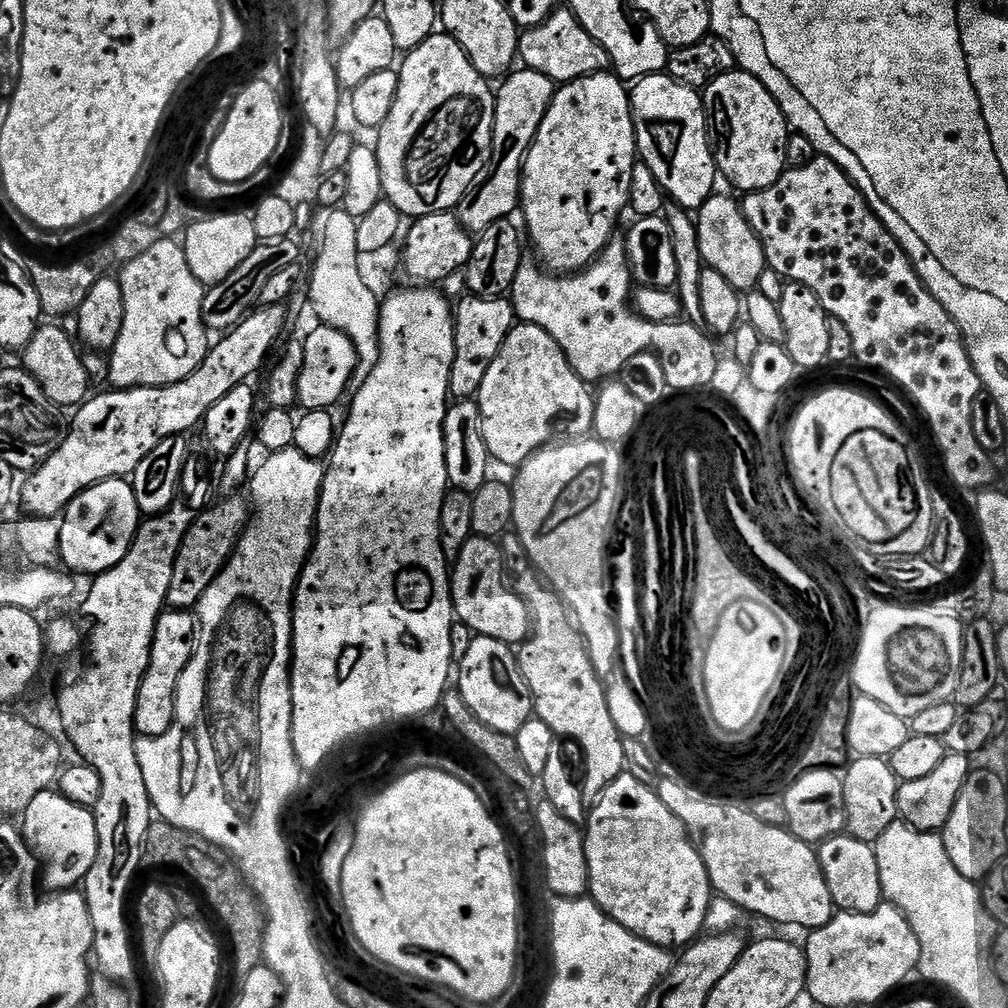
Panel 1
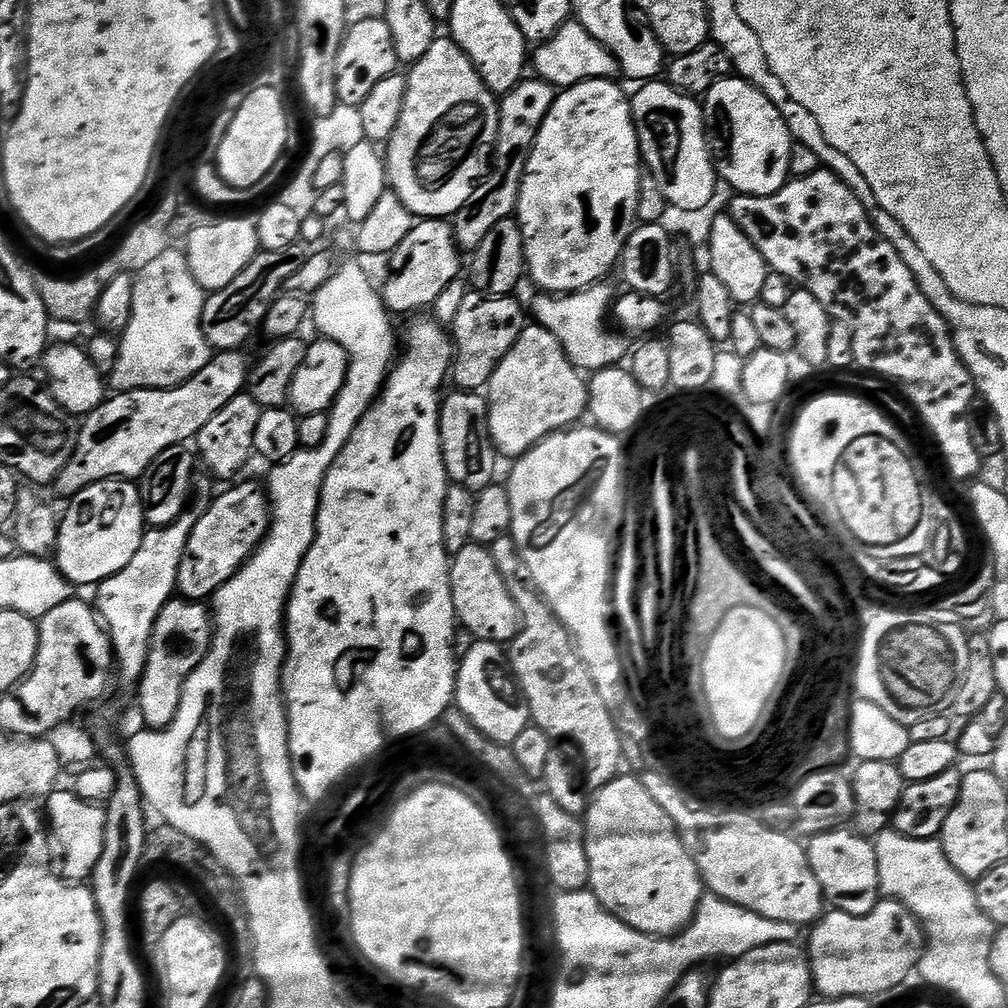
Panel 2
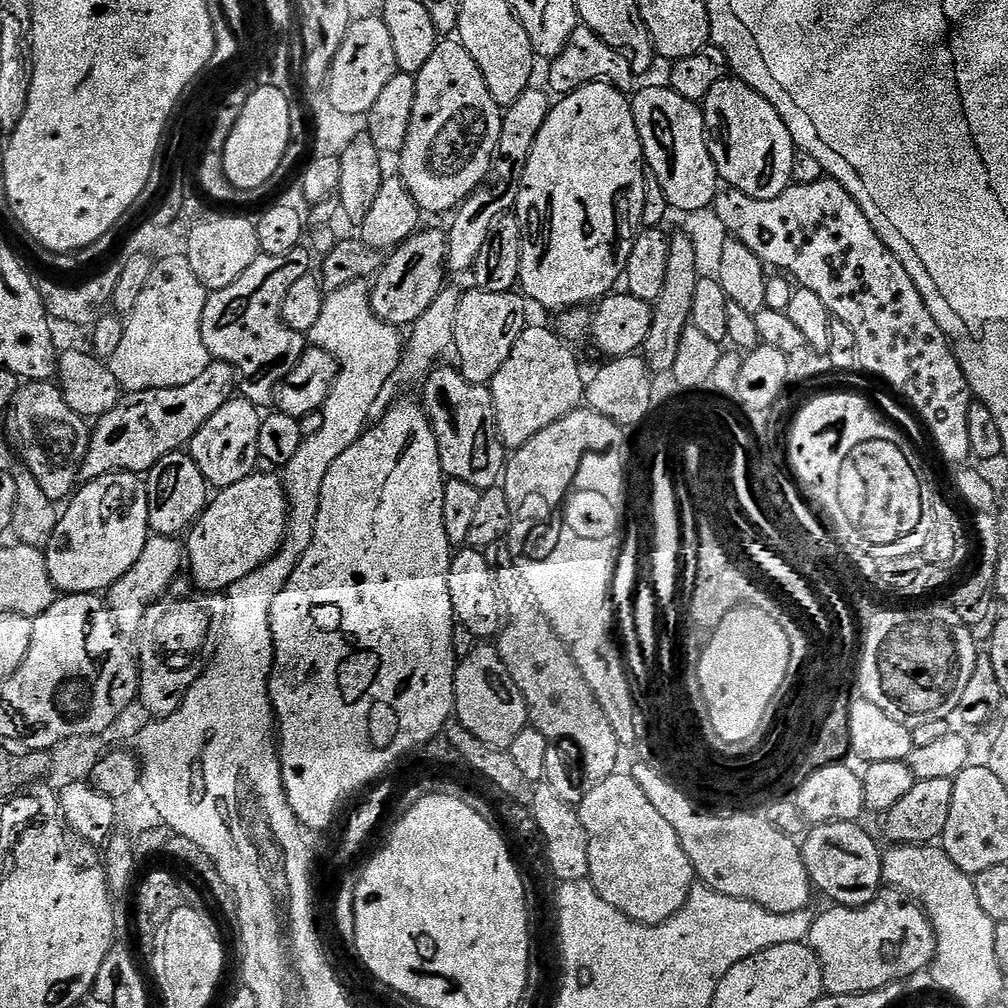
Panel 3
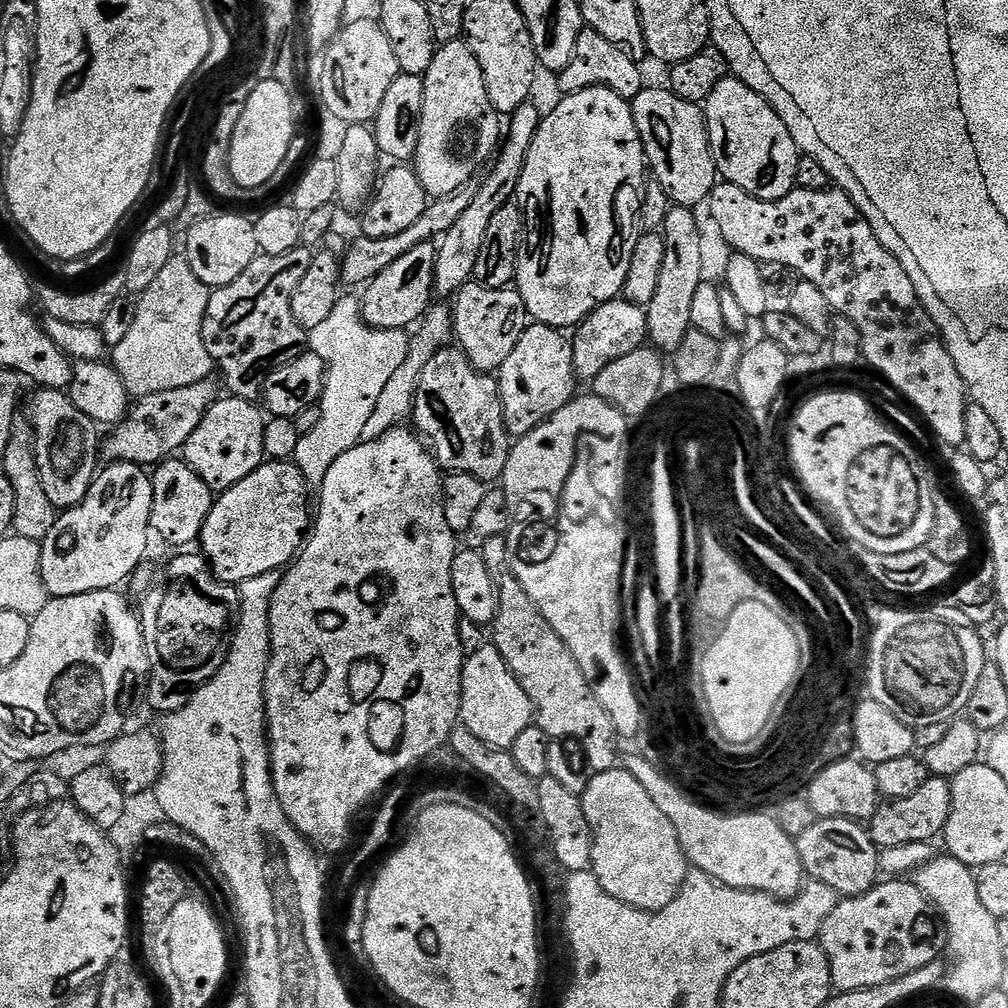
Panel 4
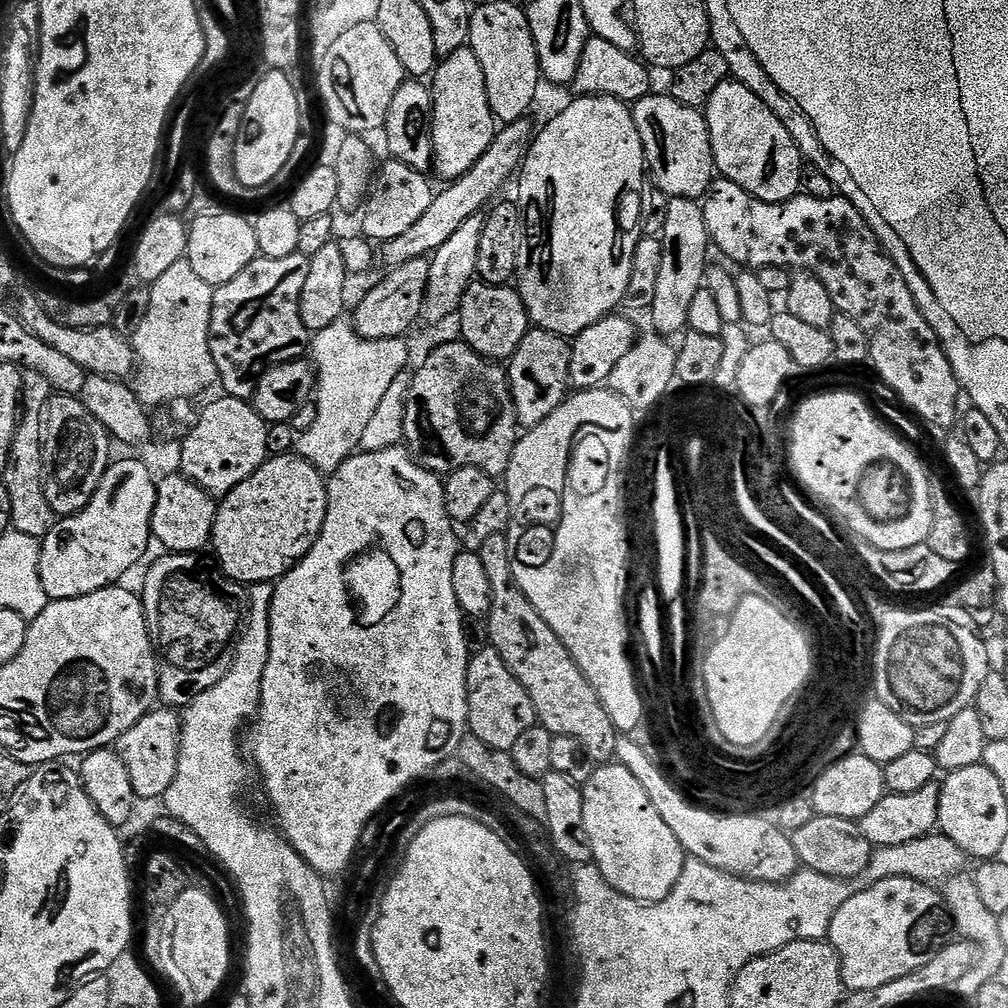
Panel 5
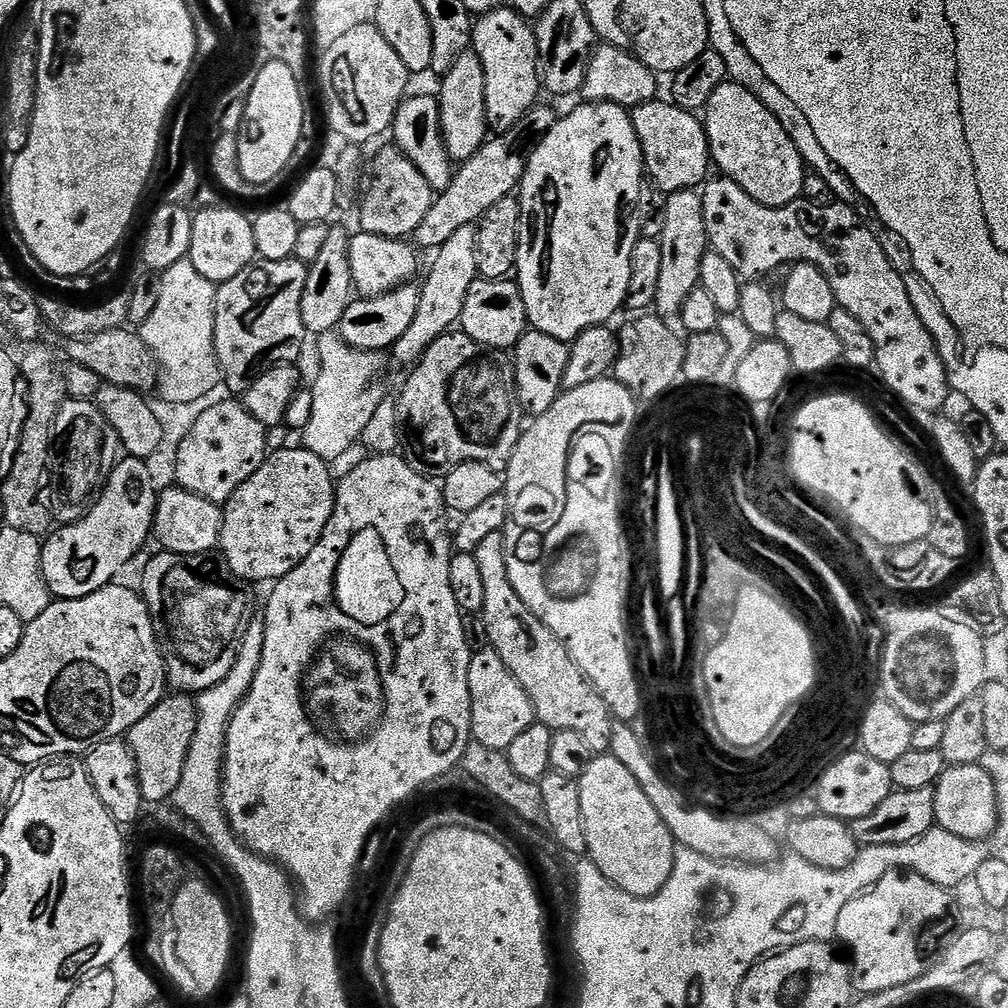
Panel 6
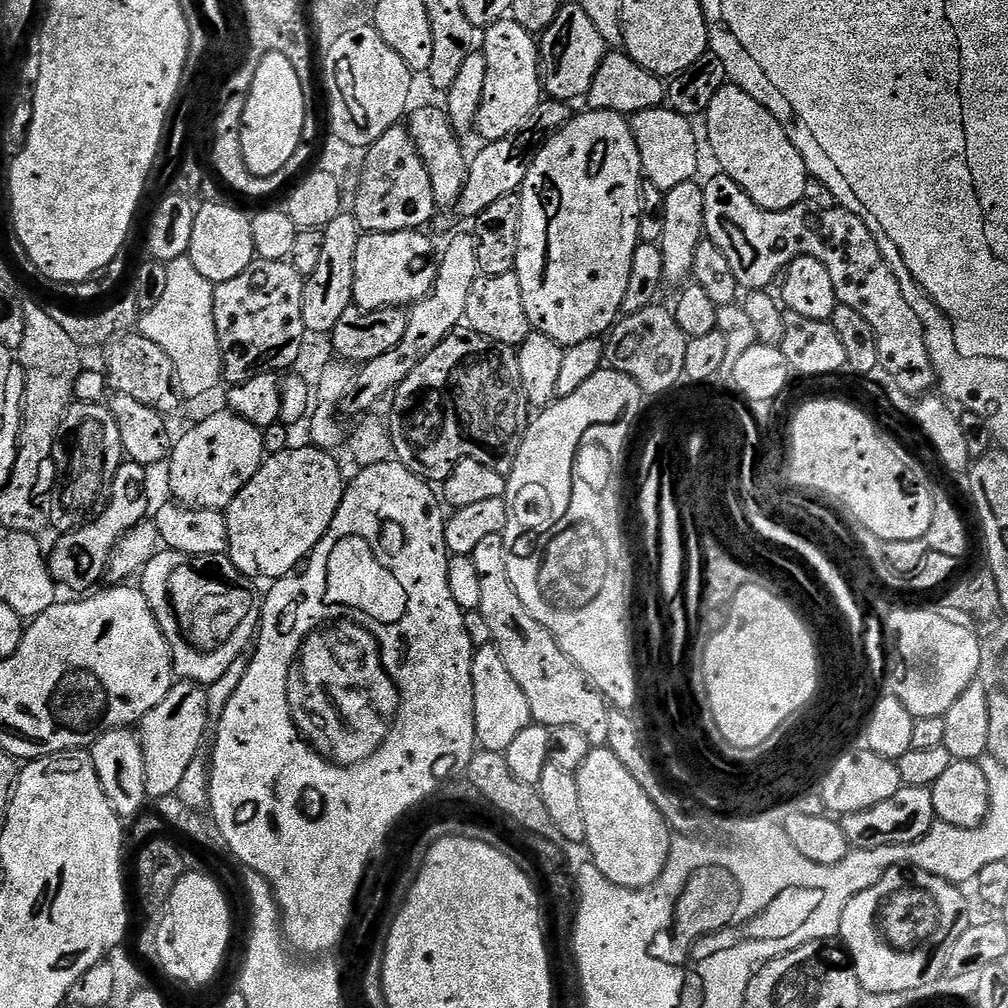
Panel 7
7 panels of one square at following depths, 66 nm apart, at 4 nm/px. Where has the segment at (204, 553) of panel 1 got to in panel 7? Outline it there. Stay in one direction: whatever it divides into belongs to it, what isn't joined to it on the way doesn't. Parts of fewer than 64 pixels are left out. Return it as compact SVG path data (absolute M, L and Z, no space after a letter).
M315 446L300 450L287 448L278 454L268 456L262 467L258 470L258 474L254 474L254 478L250 478L250 482L246 482L246 486L242 486L242 490L238 490L234 502L230 502L230 506L224 512L224 521L226 522L226 530L228 531L228 551L226 554L243 576L249 578L265 576L268 582L275 582L282 576L293 575L307 561L308 557L311 556L312 551L318 546L318 542L326 534L326 530L330 530L330 522L334 522L334 514L338 514L338 506L344 497L346 476L340 473L340 464L332 456L335 455L331 451Z

